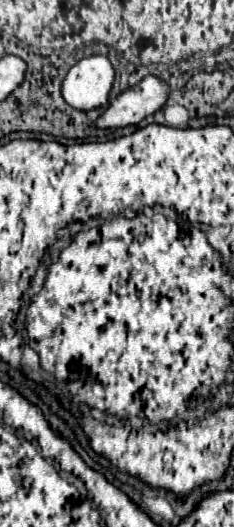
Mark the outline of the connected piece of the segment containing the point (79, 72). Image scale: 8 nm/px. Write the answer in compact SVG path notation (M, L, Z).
M88 56L76 62L62 82L62 98L78 110L92 110L108 102L114 70L106 56Z

